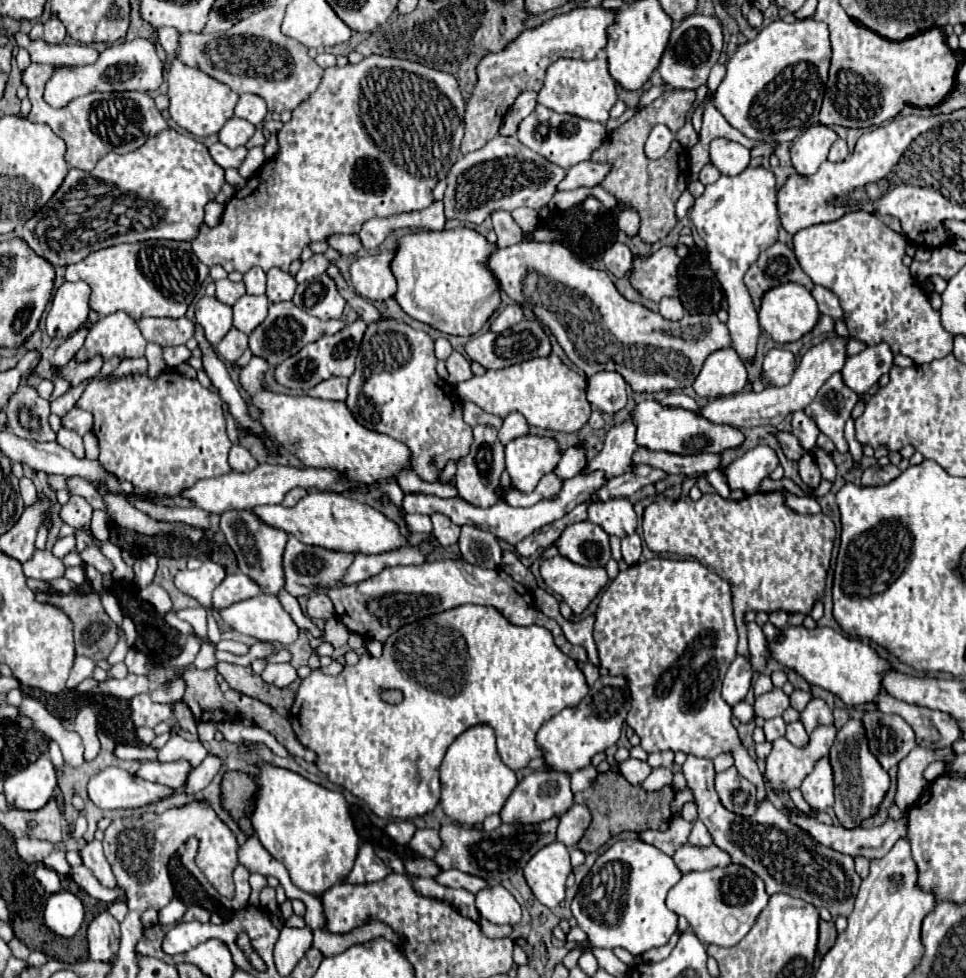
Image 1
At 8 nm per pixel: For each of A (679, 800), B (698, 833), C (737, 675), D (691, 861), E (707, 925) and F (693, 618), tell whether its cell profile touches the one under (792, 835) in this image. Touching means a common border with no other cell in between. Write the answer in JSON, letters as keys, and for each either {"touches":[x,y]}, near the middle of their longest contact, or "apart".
{"A":{"touches":[691,792]},"B":{"touches":[707,829]},"C":"apart","D":{"touches":[723,850]},"E":{"touches":[755,873]},"F":{"touches":[699,756]}}

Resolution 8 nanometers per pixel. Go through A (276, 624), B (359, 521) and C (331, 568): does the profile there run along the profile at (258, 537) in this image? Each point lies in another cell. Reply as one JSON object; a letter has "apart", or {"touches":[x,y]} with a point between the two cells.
{"A":{"touches":[270,594]},"B":{"touches":[266,522]},"C":{"touches":[282,561]}}

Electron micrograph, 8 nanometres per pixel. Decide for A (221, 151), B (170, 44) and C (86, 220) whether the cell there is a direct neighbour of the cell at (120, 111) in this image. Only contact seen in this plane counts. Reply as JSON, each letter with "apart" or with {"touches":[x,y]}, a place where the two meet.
{"A":"apart","B":"apart","C":{"touches":[118,153]}}

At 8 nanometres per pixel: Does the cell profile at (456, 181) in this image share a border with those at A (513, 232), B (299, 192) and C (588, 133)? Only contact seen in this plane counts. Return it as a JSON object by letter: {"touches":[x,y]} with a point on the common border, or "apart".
{"A":{"touches":[498,210]},"B":{"touches":[452,165]},"C":{"touches":[538,153]}}

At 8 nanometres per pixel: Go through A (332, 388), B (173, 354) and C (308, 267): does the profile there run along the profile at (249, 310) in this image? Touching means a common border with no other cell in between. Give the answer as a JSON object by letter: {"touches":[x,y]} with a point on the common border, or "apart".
{"A":"apart","B":"apart","C":"apart"}

